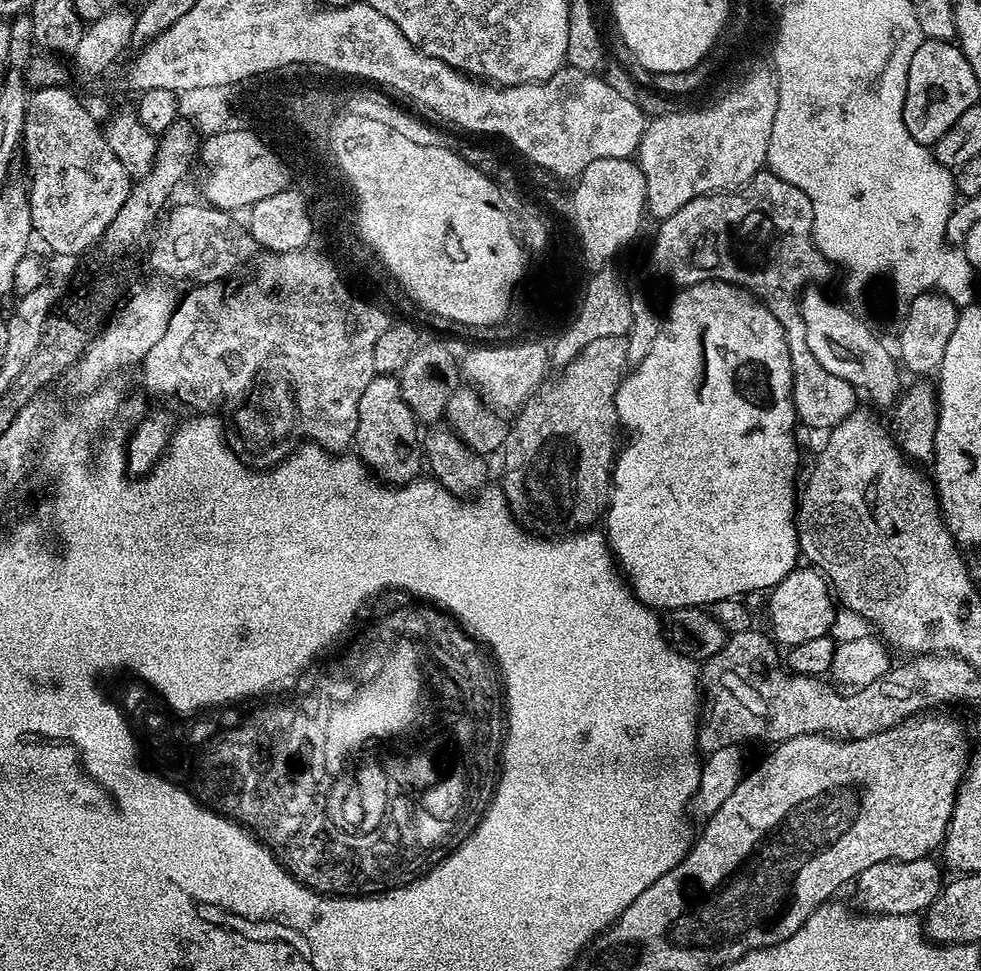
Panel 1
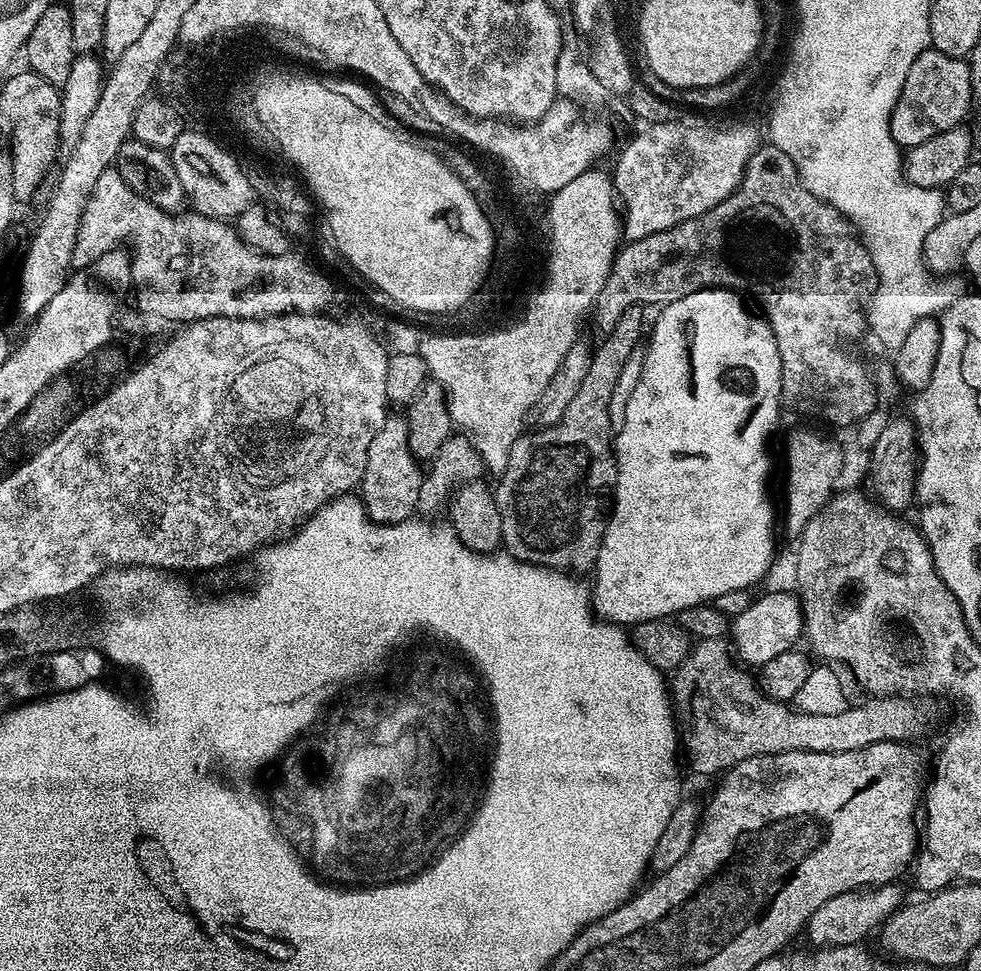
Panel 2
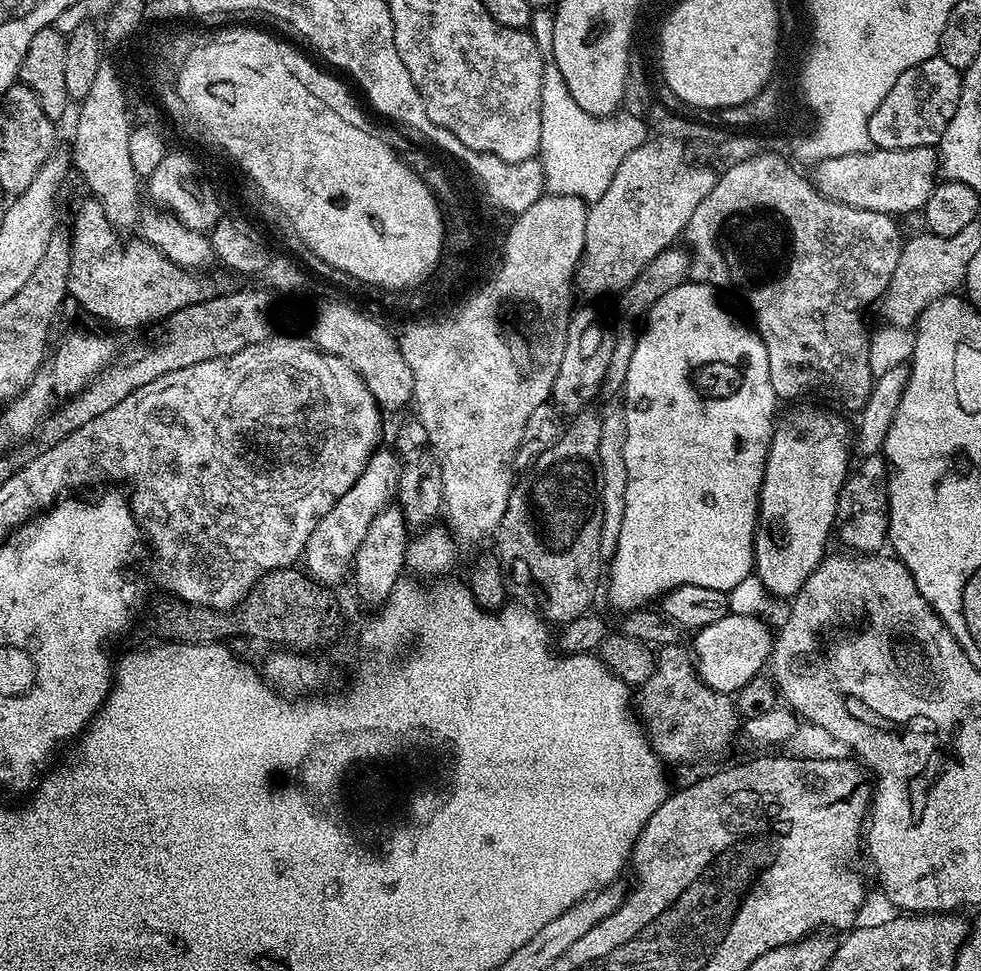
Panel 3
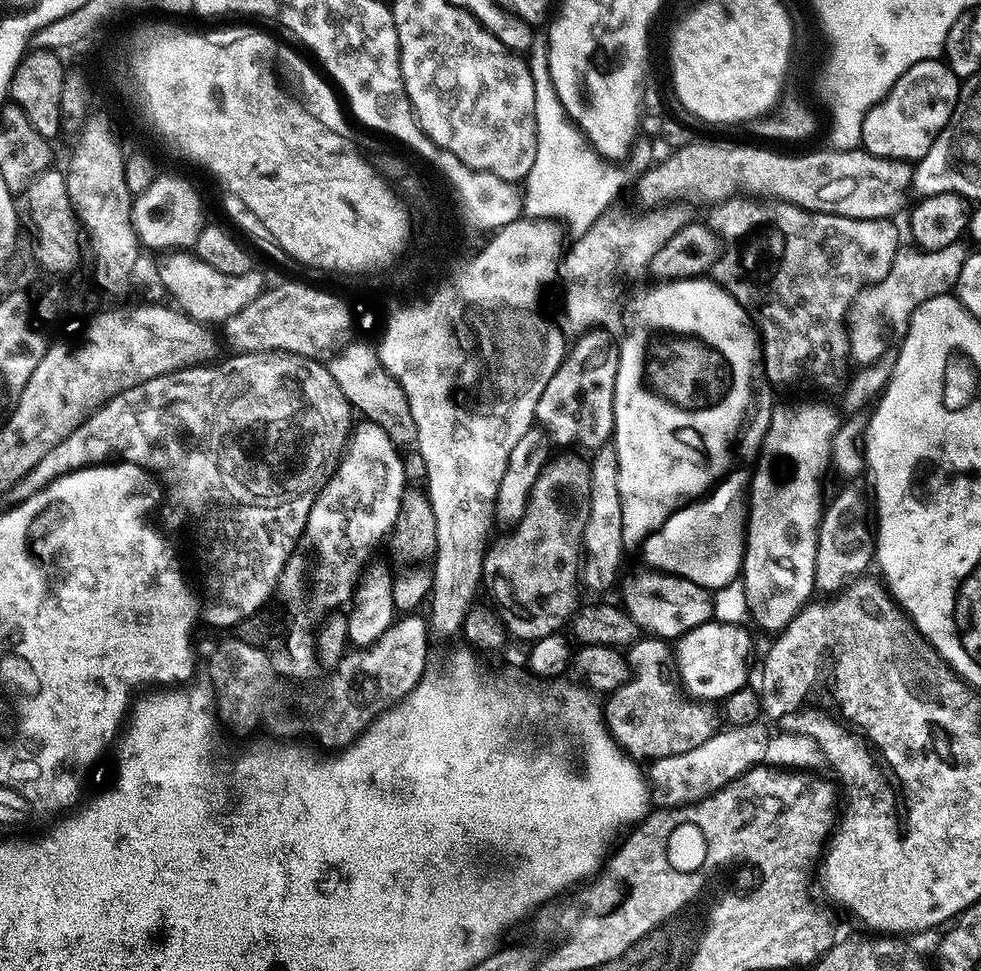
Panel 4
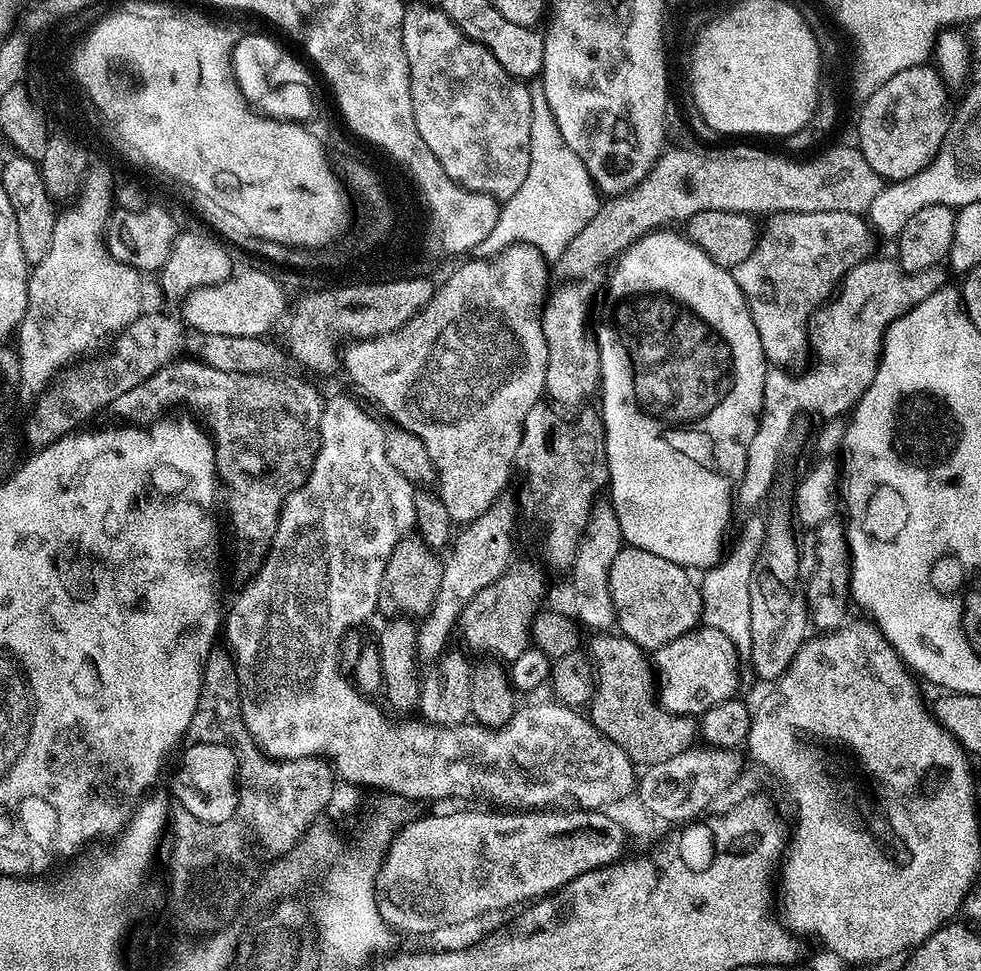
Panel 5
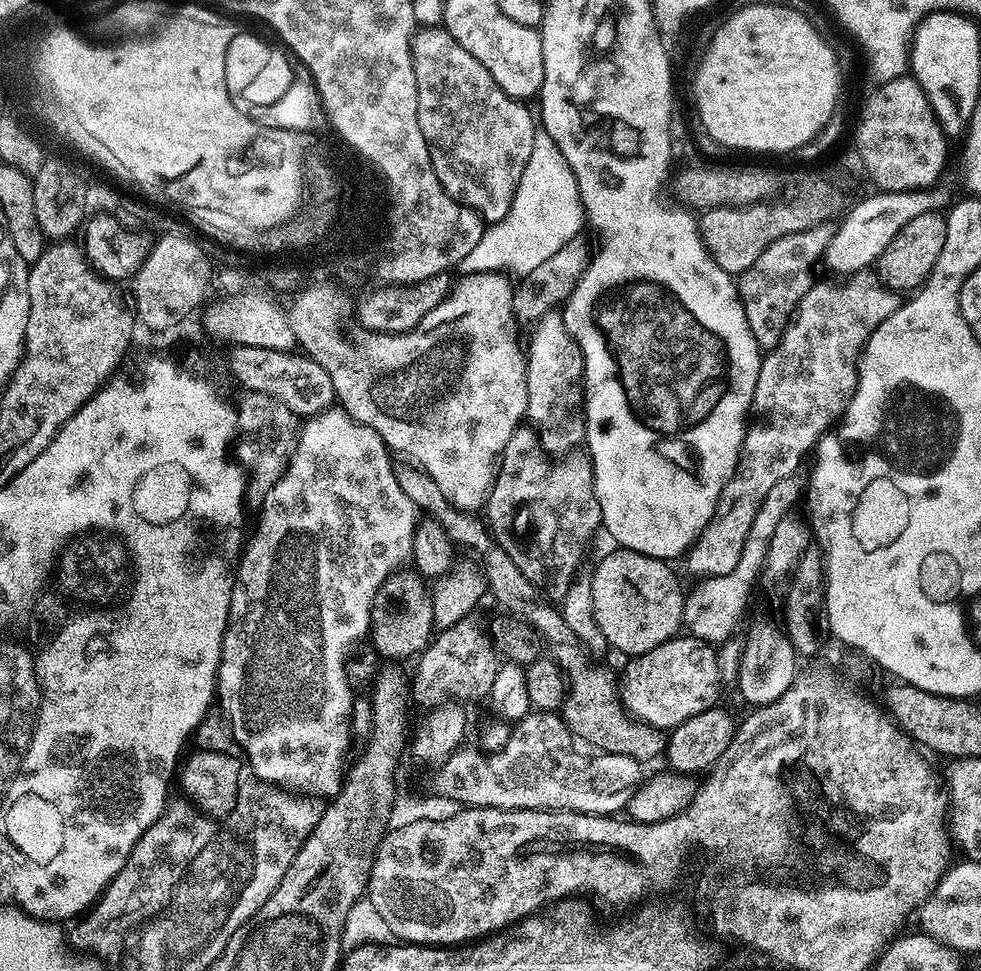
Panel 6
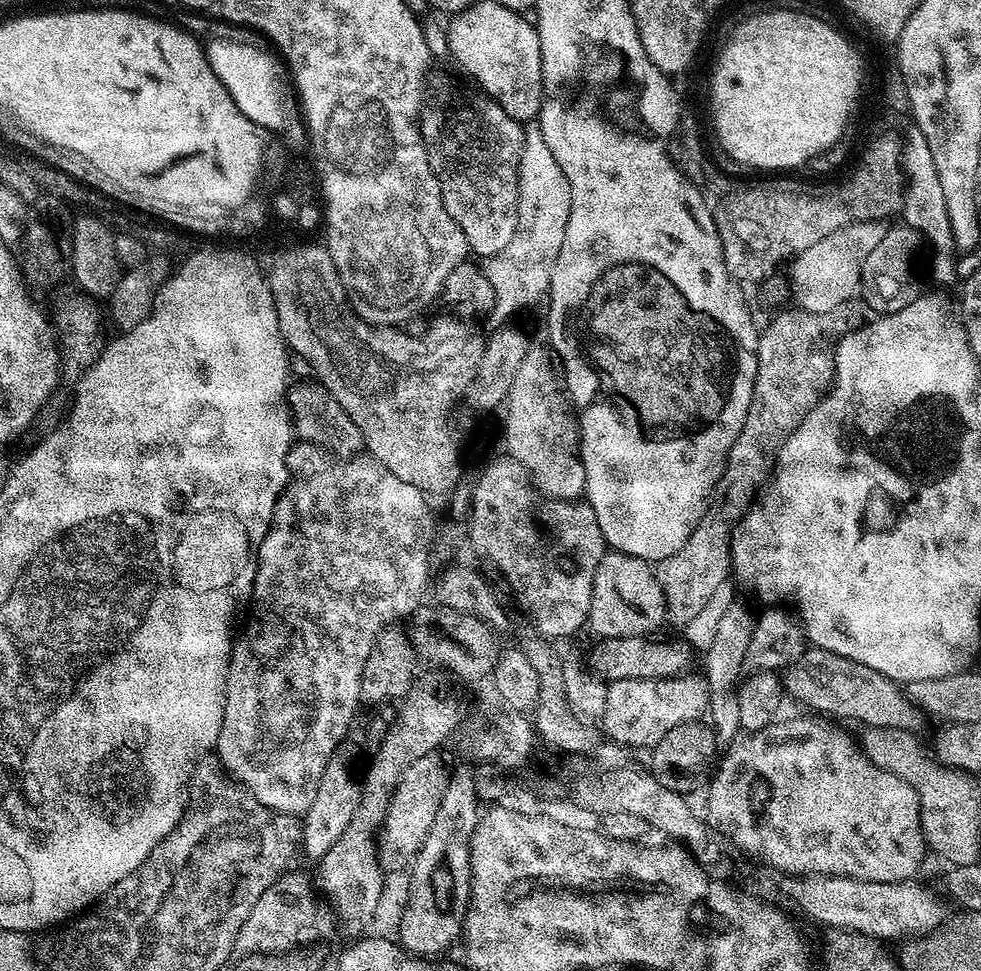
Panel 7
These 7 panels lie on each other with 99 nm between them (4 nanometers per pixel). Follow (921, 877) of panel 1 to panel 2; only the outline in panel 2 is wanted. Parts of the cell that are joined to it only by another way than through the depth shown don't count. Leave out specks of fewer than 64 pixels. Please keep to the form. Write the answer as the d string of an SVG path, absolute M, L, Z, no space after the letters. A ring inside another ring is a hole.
M899 883L877 884L854 892L843 892L818 906L806 925L806 936L813 949L837 948L843 944L860 944L863 936L877 931L880 925L905 903L906 897L900 893Z

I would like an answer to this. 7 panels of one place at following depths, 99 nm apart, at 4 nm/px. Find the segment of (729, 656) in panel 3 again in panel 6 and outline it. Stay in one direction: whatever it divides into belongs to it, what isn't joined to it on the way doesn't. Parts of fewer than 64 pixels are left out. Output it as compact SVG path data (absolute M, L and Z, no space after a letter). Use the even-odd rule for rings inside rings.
M680 634L649 653L633 656L627 661L624 677L618 680L620 701L629 716L652 728L671 730L686 718L717 707L722 681L717 649L689 634Z

